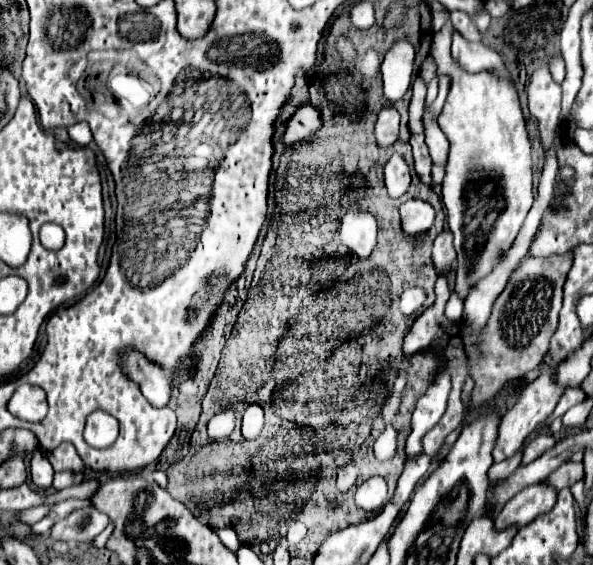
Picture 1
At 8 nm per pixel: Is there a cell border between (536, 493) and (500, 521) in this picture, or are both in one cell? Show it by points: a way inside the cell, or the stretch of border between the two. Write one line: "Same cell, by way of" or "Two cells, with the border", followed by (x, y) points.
Same cell, by way of (506, 513)

